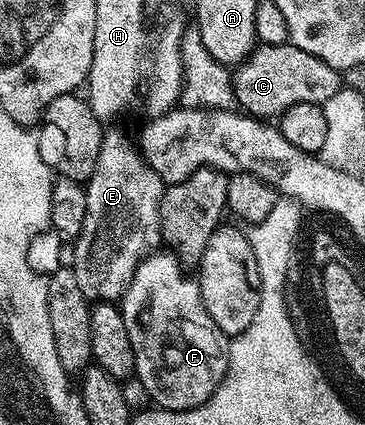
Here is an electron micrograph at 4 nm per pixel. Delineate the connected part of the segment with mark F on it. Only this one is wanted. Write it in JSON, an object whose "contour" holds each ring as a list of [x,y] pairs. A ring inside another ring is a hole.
{"contour":[[[155,251],[150,254],[148,261],[149,264],[154,265],[170,265],[167,269],[158,269],[154,273],[154,282],[150,285],[150,294],[147,295],[146,301],[150,304],[150,314],[147,315],[146,321],[150,324],[150,330],[142,329],[142,277],[135,275],[132,279],[132,283],[128,283],[126,288],[126,294],[120,298],[120,308],[122,314],[124,315],[124,327],[128,327],[128,339],[132,339],[132,355],[134,358],[134,367],[136,370],[136,377],[144,383],[144,387],[147,388],[147,391],[150,393],[150,400],[155,406],[159,409],[195,409],[197,405],[203,405],[206,400],[211,397],[216,391],[216,387],[222,384],[224,375],[226,374],[227,369],[230,367],[230,341],[224,334],[220,331],[220,327],[216,327],[216,323],[212,323],[212,315],[208,315],[208,311],[204,307],[202,302],[202,296],[200,295],[200,287],[198,286],[197,280],[193,276],[185,277],[181,273],[183,270],[175,264],[176,257],[173,252],[165,251]]]}

